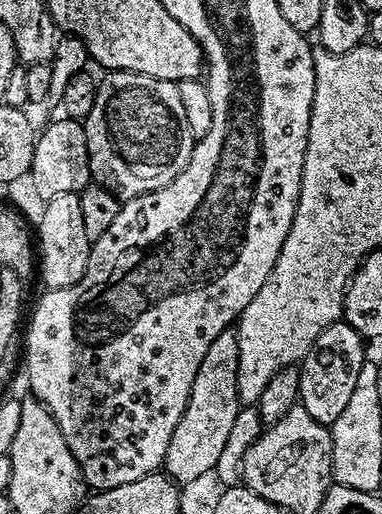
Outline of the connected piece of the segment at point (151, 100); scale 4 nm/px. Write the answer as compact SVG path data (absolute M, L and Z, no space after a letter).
M110 71L105 77L100 77L97 93L95 94L95 106L91 106L91 114L83 121L85 133L87 134L87 154L89 155L89 171L92 179L102 186L112 186L111 191L119 198L128 198L131 196L142 196L151 190L159 190L163 186L167 186L175 179L183 170L183 166L187 166L187 162L193 153L193 145L195 143L195 132L193 136L193 128L189 125L189 112L185 109L185 100L181 97L182 85L175 80L160 80L159 78L151 78L147 74L139 74L138 72L114 72Z

